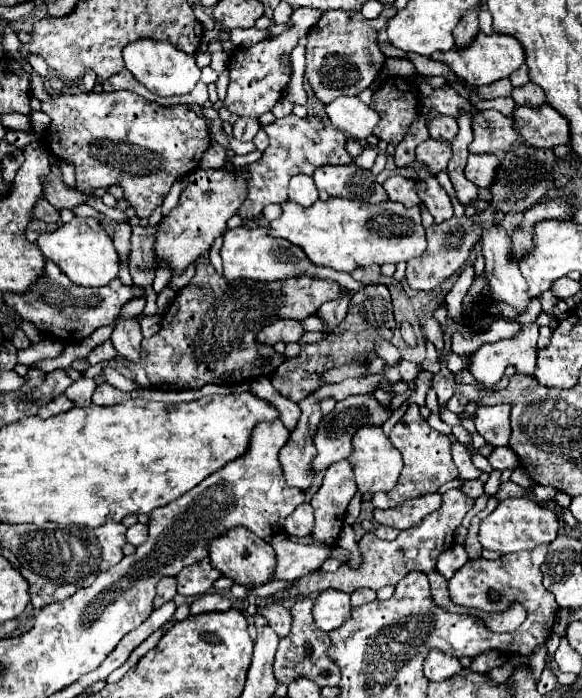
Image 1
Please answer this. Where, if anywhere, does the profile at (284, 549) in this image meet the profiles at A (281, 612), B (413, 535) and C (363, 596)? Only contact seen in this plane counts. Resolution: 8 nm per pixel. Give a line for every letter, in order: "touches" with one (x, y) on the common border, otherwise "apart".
A: apart
B: touches (308, 574)
C: apart

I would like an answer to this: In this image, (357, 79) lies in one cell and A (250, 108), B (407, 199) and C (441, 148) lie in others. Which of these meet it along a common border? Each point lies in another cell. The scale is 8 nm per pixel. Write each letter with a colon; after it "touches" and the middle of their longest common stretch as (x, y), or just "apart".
A: touches (314, 24)
B: apart
C: apart

